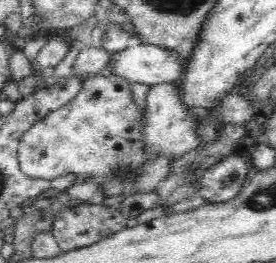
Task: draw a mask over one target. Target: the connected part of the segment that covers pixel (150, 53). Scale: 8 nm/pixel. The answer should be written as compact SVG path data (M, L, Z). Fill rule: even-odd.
M134 42L121 52L112 53L108 65L112 75L152 86L181 79L187 60L161 47Z

